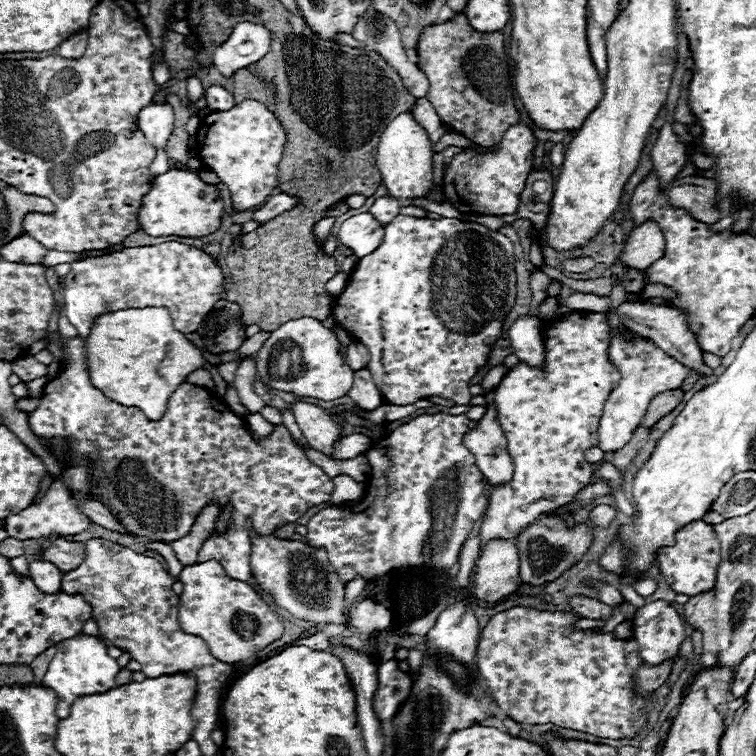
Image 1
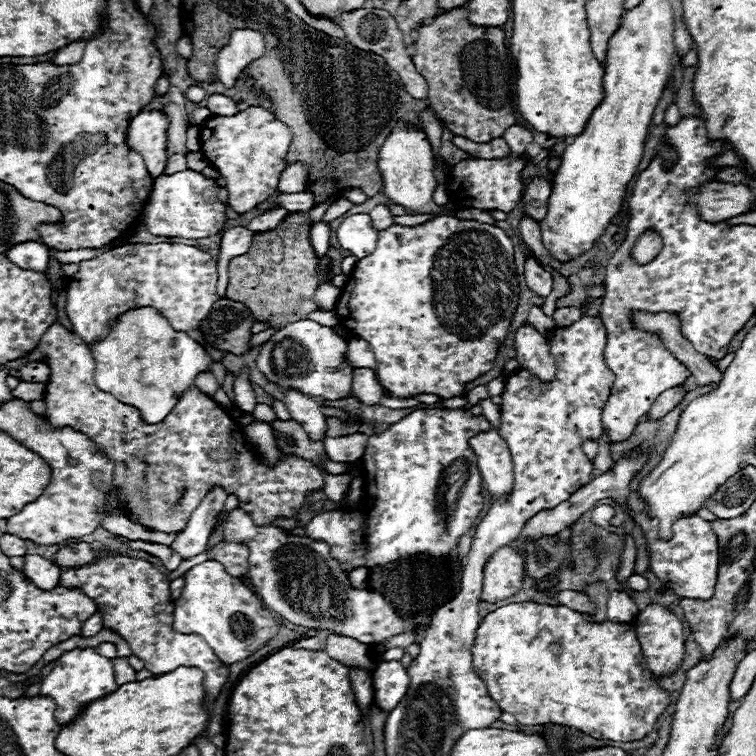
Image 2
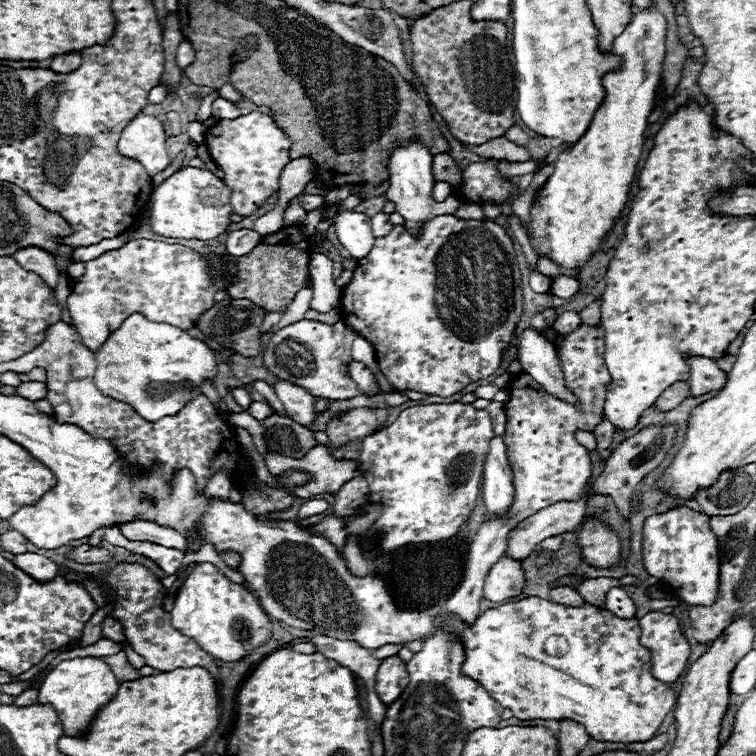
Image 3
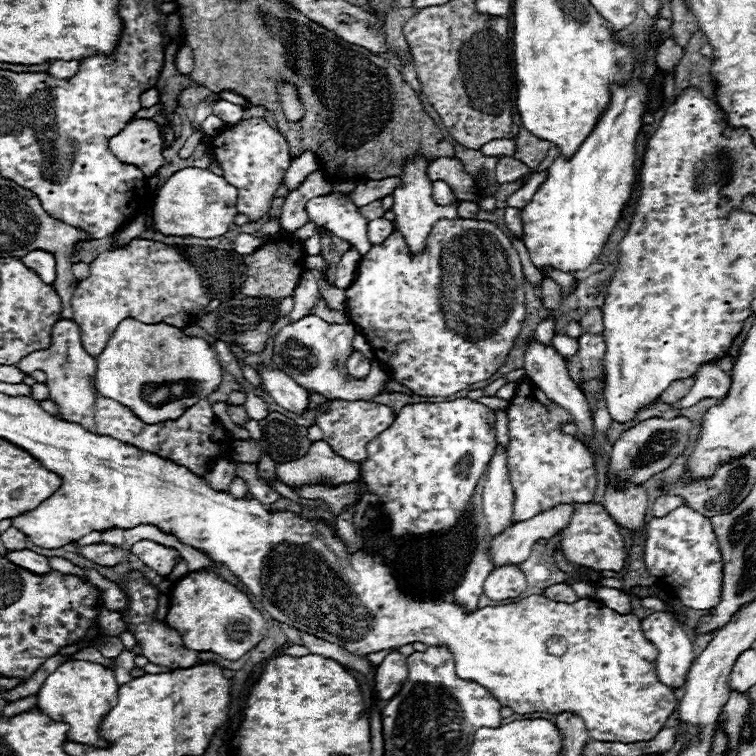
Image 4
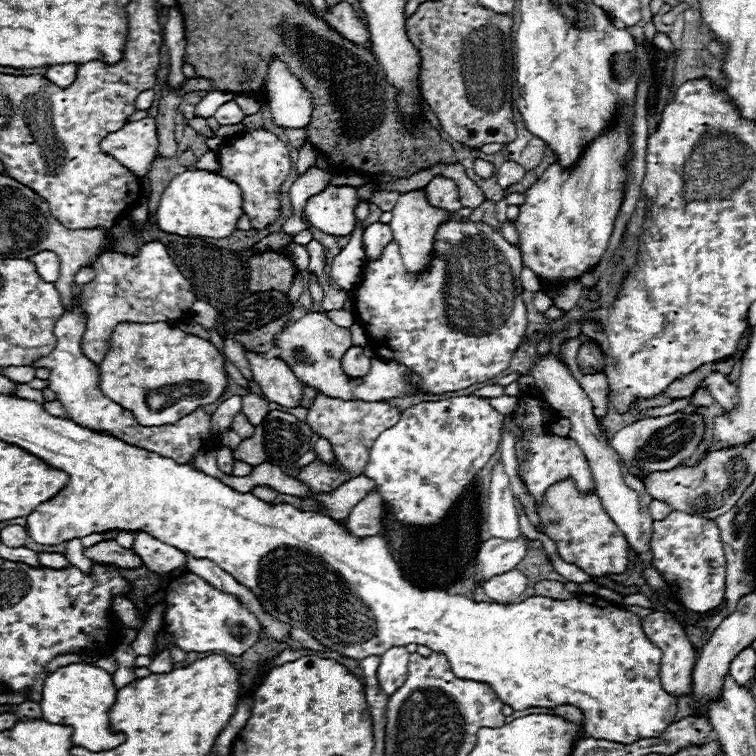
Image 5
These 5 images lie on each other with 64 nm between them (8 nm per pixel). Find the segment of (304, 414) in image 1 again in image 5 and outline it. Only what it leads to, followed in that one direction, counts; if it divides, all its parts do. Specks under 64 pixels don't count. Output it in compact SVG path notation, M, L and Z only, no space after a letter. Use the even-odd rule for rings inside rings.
M248 352L254 382L262 388L266 400L286 408L296 408L302 402L302 384L292 370L278 358L262 358L256 352Z

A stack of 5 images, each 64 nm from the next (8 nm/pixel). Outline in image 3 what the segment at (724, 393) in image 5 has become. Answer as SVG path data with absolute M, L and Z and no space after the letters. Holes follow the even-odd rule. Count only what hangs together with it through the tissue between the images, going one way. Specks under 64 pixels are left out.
M690 356L686 362L690 366L690 380L688 382L690 382L692 396L720 390L720 386L724 386L726 372L722 372L716 366L716 360L704 358L704 356Z

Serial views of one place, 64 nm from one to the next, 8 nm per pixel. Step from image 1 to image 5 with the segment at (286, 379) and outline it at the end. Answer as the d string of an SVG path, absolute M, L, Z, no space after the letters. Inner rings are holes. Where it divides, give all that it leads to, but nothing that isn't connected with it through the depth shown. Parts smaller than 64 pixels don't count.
M308 312L294 324L286 326L278 336L276 336L276 348L278 348L278 358L284 360L294 376L310 388L316 388L318 392L330 396L330 398L342 398L342 400L366 400L366 402L378 402L378 400L388 400L394 396L404 396L404 394L418 394L412 386L404 382L404 366L396 362L386 362L380 358L371 360L369 373L359 379L350 378L342 370L342 356L344 352L352 346L350 330L336 326L330 322L324 314L320 312Z

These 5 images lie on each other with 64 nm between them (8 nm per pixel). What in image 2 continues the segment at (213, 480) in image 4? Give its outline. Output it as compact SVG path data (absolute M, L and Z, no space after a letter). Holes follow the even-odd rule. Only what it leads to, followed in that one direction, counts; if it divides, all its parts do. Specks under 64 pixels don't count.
M214 488L206 494L202 504L192 512L186 530L180 532L172 542L172 550L176 550L182 560L190 560L206 548L212 528L216 524L216 516L224 506L226 496L228 494L224 494L224 490Z

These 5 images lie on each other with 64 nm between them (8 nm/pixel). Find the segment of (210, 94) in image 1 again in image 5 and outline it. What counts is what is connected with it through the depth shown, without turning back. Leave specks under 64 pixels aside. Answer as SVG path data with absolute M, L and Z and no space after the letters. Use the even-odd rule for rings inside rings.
M230 100L230 102L222 104L222 106L216 110L214 118L216 118L218 124L222 124L222 126L232 126L232 124L240 124L240 122L244 120L244 112L240 110L240 106L238 106L234 100Z

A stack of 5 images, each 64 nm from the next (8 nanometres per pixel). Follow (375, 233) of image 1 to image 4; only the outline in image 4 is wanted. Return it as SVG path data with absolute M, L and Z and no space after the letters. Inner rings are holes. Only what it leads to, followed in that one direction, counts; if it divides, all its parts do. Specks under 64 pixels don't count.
M344 194L316 196L306 202L308 216L318 224L346 240L362 256L370 250L372 242L368 240L368 220L352 206L350 198Z

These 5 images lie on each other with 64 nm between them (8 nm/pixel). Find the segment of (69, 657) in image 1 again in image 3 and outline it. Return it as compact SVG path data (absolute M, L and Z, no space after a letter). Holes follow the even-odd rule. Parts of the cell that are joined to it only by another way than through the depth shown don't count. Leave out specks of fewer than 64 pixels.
M86 656L86 658L74 658L74 660L62 660L40 684L38 690L38 700L44 704L52 704L58 720L64 728L66 734L72 736L80 736L88 730L96 710L100 710L100 706L108 704L116 690L118 690L118 682L110 670L110 666L102 660L102 658L94 658L94 656Z

